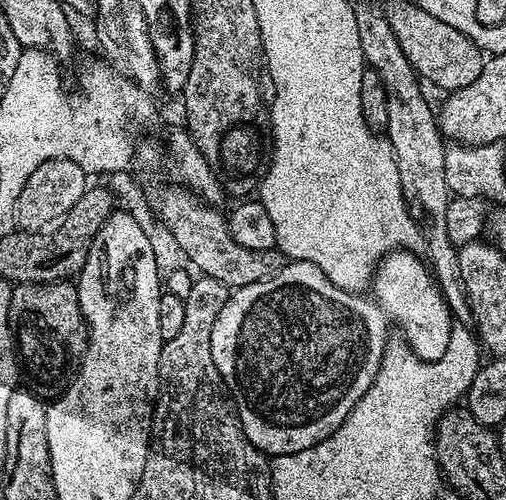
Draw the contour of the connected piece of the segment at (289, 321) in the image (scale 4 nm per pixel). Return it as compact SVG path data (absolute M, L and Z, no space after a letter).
M405 250L390 253L375 271L373 292L374 300L370 294L344 290L307 260L283 263L272 278L231 291L230 300L220 310L220 318L216 318L216 326L212 326L212 362L216 362L216 370L220 370L222 382L238 409L248 442L267 457L308 450L324 442L344 423L380 370L386 341L391 335L390 320L406 331L405 339L421 360L438 360L450 347L456 321L450 315L438 281L419 253Z

